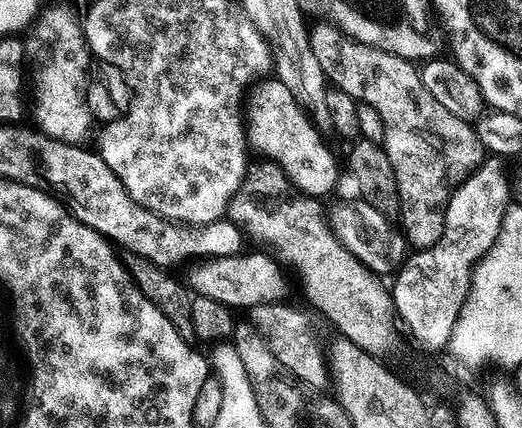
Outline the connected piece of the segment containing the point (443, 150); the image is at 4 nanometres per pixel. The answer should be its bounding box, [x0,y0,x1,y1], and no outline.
[309,21,487,248]

